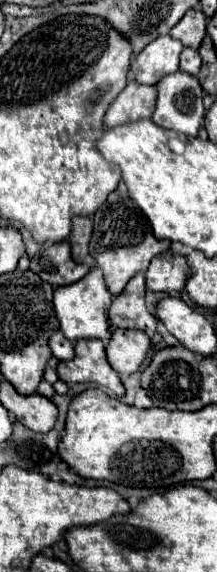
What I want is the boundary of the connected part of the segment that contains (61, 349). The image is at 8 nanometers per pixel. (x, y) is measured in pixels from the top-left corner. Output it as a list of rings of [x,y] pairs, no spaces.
[[[59,331],[53,333],[53,337],[49,339],[49,347],[51,347],[51,353],[53,353],[59,361],[69,361],[69,359],[73,359],[73,343],[67,341]]]

